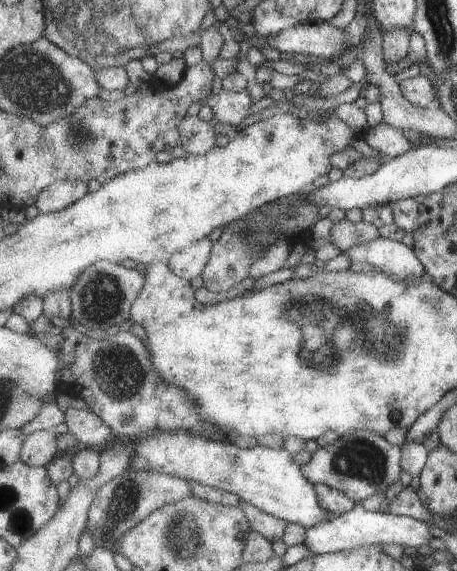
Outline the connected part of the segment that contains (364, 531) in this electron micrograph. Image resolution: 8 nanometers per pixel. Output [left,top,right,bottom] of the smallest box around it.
[305,501,433,554]

